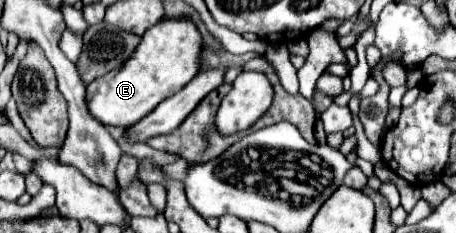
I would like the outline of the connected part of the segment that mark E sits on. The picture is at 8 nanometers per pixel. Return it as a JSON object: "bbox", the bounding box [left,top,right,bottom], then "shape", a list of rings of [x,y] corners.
{"bbox":[87,16,203,128],"shape":[[[181,16],[161,20],[141,36],[137,50],[119,70],[95,78],[87,86],[87,104],[91,106],[91,114],[101,124],[119,124],[123,128],[137,124],[157,104],[179,92],[189,80],[195,78],[203,66],[201,52],[201,34],[189,18]]]}

